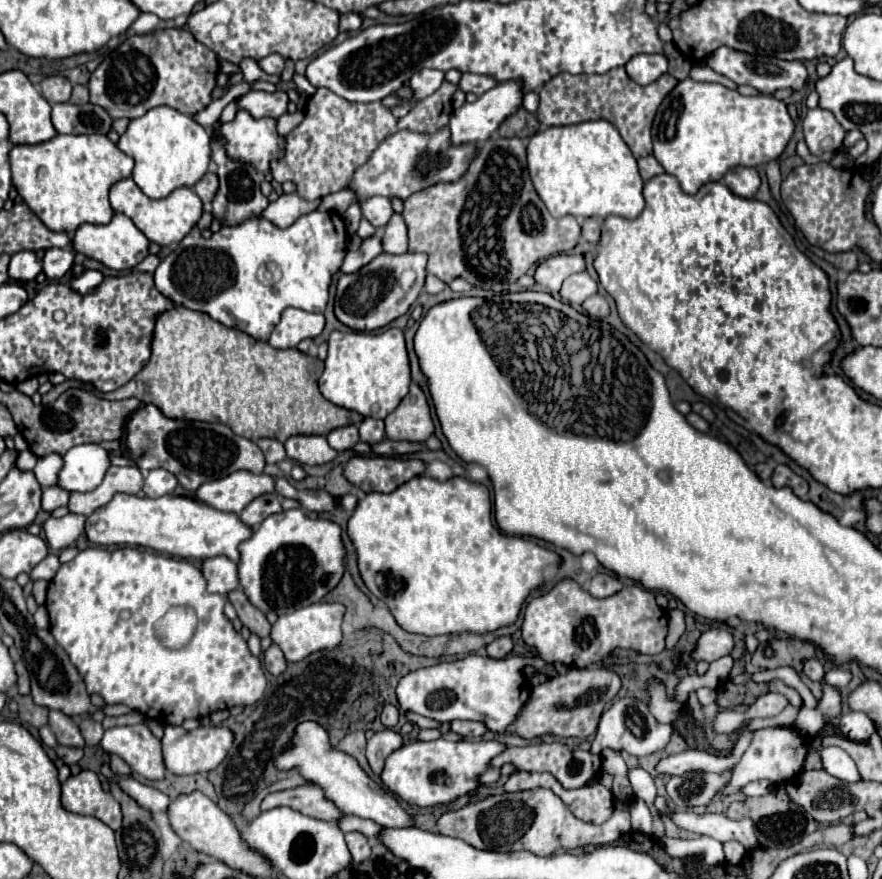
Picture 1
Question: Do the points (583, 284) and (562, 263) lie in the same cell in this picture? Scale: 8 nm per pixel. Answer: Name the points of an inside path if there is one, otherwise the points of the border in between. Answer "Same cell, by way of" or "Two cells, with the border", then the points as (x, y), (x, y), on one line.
Two cells, with the border (557, 295), (560, 292), (561, 286), (563, 285), (565, 278), (568, 278), (569, 276), (571, 276), (571, 274), (586, 271)

